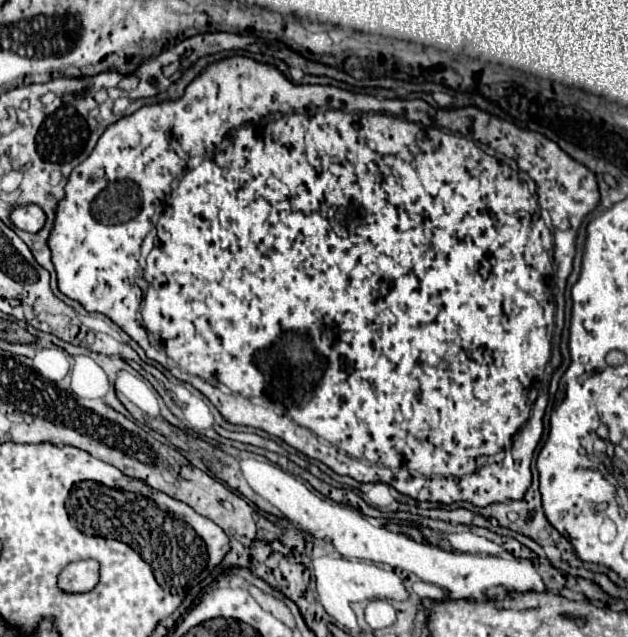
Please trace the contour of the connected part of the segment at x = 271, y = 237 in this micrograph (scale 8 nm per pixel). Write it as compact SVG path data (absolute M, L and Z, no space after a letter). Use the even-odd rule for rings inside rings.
M232 56L232 58L224 58L224 60L218 60L210 66L206 66L204 72L200 72L184 90L182 98L178 100L164 100L164 102L158 102L158 104L148 104L148 106L142 106L140 110L136 110L134 114L130 116L124 116L120 118L118 122L110 124L104 134L100 136L96 148L92 150L92 154L82 162L78 164L70 178L68 178L68 184L66 184L66 196L58 202L56 206L56 212L54 212L54 226L52 226L52 232L48 236L48 248L52 252L52 262L54 262L54 268L56 268L56 274L58 274L58 288L62 294L66 294L68 298L80 302L88 312L100 312L104 316L108 316L114 324L118 324L132 340L138 342L140 348L144 348L146 356L152 358L152 360L158 360L162 362L162 366L168 368L168 360L174 364L174 370L178 374L178 378L182 382L188 382L192 384L196 390L200 390L216 408L218 412L222 414L224 420L228 420L230 424L238 424L238 426L250 426L250 428L258 428L258 430L264 430L280 440L284 440L288 446L300 450L302 454L306 454L308 458L316 458L320 462L324 462L328 468L332 468L336 474L344 474L344 476L350 476L358 482L386 482L390 484L392 488L396 488L400 494L404 496L410 496L414 500L420 500L420 502L440 502L440 504L454 504L454 502L470 502L474 506L490 506L490 504L496 504L496 502L510 502L510 500L518 500L518 498L524 498L526 490L530 488L530 482L532 482L532 470L530 470L530 464L532 464L532 456L534 456L534 450L538 446L538 438L542 438L542 432L544 432L543 417L548 404L548 385L547 382L545 386L540 390L538 396L538 386L544 378L544 368L545 378L551 378L554 369L557 369L562 362L562 357L551 357L552 348L559 348L559 343L561 339L561 333L565 324L565 299L563 295L555 299L556 308L554 304L548 300L548 280L552 276L552 234L548 230L548 226L544 224L542 216L540 216L540 206L546 208L550 212L550 218L552 218L552 224L554 224L554 260L558 264L558 282L560 286L566 286L566 280L572 272L572 260L576 256L576 234L578 234L578 228L582 224L582 220L600 204L600 190L598 190L598 180L594 176L594 172L590 172L584 164L572 160L564 150L560 150L560 146L552 140L548 140L546 136L538 134L538 132L532 132L532 130L524 130L524 128L518 128L516 124L512 122L506 122L506 120L500 120L480 108L474 108L474 106L468 106L468 108L460 108L460 110L446 110L446 108L430 108L430 104L426 104L424 100L376 100L374 96L368 96L368 94L352 94L348 90L340 90L336 86L306 86L306 84L292 84L288 78L284 78L276 68L268 66L268 64L258 64L254 62L252 58L244 58L244 56ZM314 108L332 108L332 110L324 110L320 114L296 114L296 110L314 110ZM340 110L360 110L360 112L378 112L378 114L348 114L348 112L340 112ZM426 126L438 126L438 128L446 128L450 132L460 132L462 136L454 136L454 134L448 134L448 132L442 132L438 128L426 128ZM464 136L472 136L474 140L478 142L484 142L488 146L492 146L494 150L500 150L502 154L506 156L512 156L520 170L524 170L538 186L538 200L530 194L528 190L528 184L518 176L516 170L512 170L508 164L500 162L496 156L490 156L486 154L482 148L476 146L474 140L468 140ZM188 158L200 158L200 164L196 168L188 168ZM178 180L178 186L172 190L172 182ZM162 206L162 212L160 212L160 218L156 222L156 230L158 230L158 238L160 238L160 244L154 246L152 254L146 258L146 270L142 270L138 259L139 253L142 245L142 240L144 236L148 234L150 226L152 226L152 216L156 212L156 208ZM144 276L144 280L148 282L148 290L146 290L146 298L144 298L144 306L142 306L142 324L140 323L139 310L140 310L140 298L142 296L142 290L134 282L137 277ZM154 352L164 352L164 360L162 356L154 356Z

